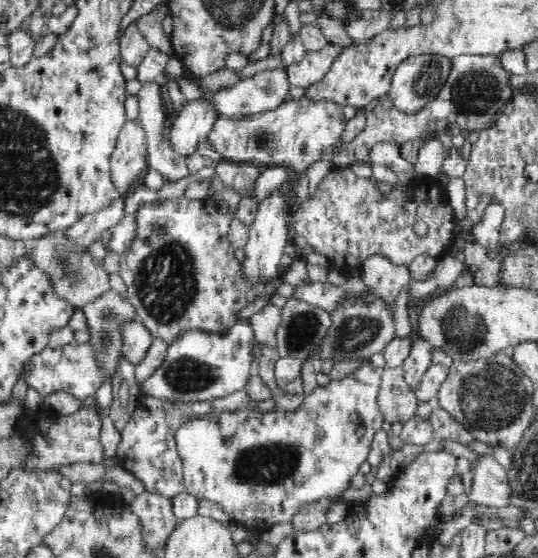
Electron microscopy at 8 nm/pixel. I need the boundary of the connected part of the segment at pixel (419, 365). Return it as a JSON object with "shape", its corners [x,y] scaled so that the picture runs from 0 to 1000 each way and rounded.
{"shape":[[[766,604],[760,636],[749,645],[751,681],[760,690],[764,701],[783,686],[783,677],[794,659],[803,652],[805,620],[783,604]]]}

